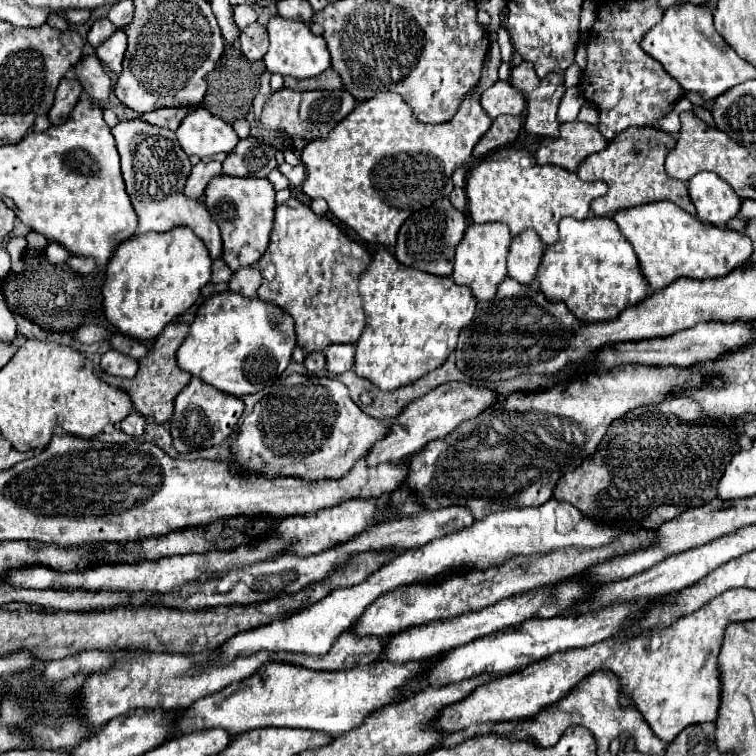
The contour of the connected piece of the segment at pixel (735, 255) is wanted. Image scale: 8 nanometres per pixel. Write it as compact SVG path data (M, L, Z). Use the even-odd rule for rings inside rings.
M658 201L650 205L638 205L626 211L618 211L614 221L632 243L640 267L652 289L664 289L680 277L692 279L712 279L724 277L742 263L748 263L754 245L744 233L732 231L728 227L716 227L702 223L694 215L682 211L670 201Z

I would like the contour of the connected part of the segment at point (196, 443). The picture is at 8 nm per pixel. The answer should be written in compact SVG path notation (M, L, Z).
M194 377L188 383L188 387L180 391L176 399L174 415L170 419L170 433L172 433L174 449L180 453L188 453L188 451L196 451L198 447L206 449L206 447L224 443L232 435L242 411L244 411L244 403L240 397L222 393Z

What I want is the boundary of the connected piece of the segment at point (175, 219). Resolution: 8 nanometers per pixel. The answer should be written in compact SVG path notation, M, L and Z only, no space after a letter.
M130 119L120 121L116 127L112 127L112 135L116 139L116 147L122 159L122 177L126 183L126 191L140 219L136 233L162 233L178 225L188 225L206 243L212 259L220 257L220 227L214 223L200 199L190 199L184 195L184 185L188 181L192 165L186 151L182 151L176 133L168 127L158 127L142 119Z

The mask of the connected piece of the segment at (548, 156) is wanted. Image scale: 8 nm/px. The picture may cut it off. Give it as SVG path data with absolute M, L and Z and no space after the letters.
M570 121L560 125L560 137L542 139L536 151L536 161L540 165L554 163L562 169L576 171L584 157L602 151L606 145L608 141L596 127L582 121Z

